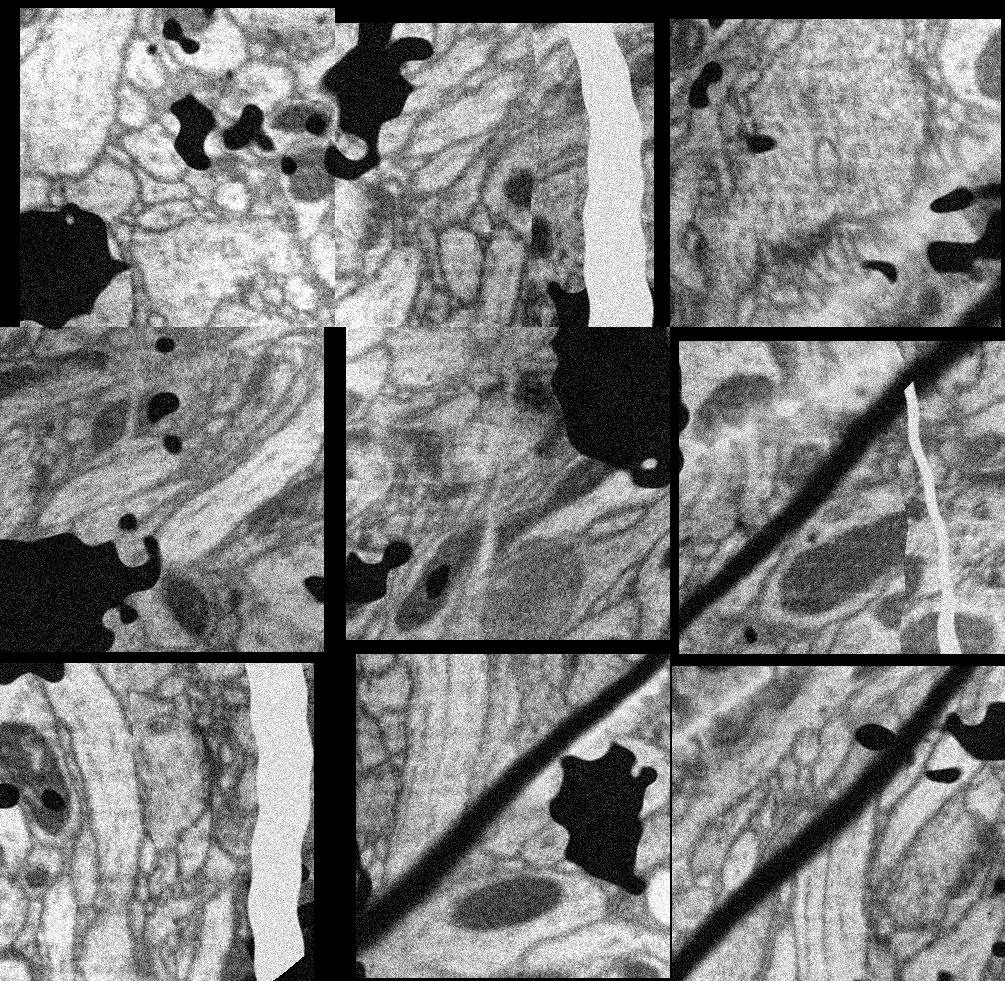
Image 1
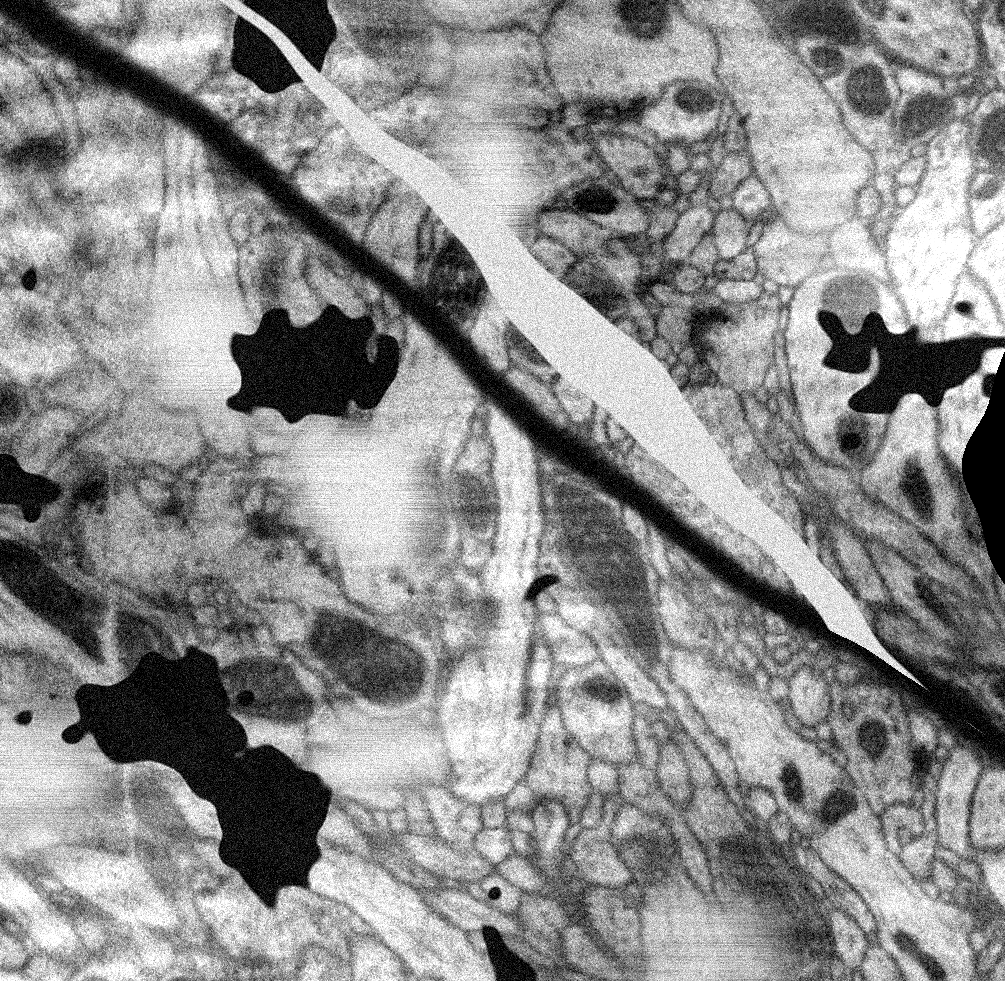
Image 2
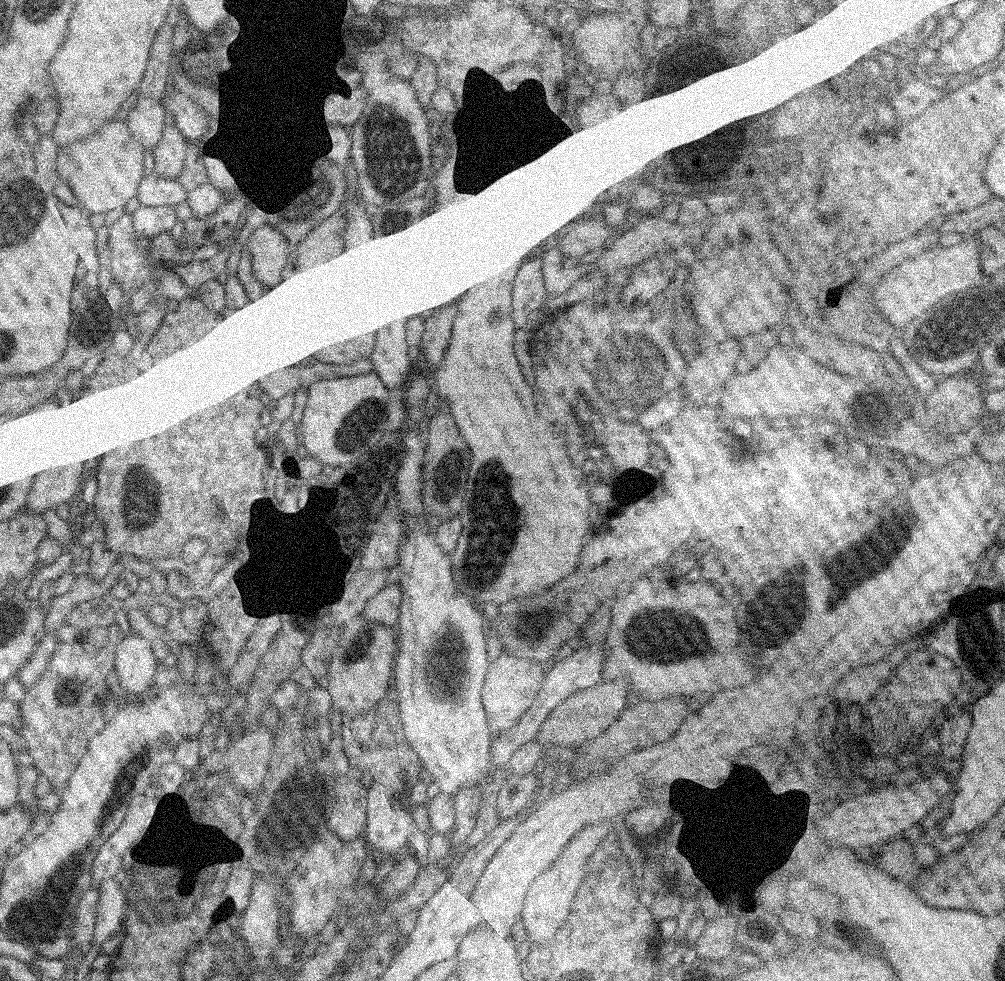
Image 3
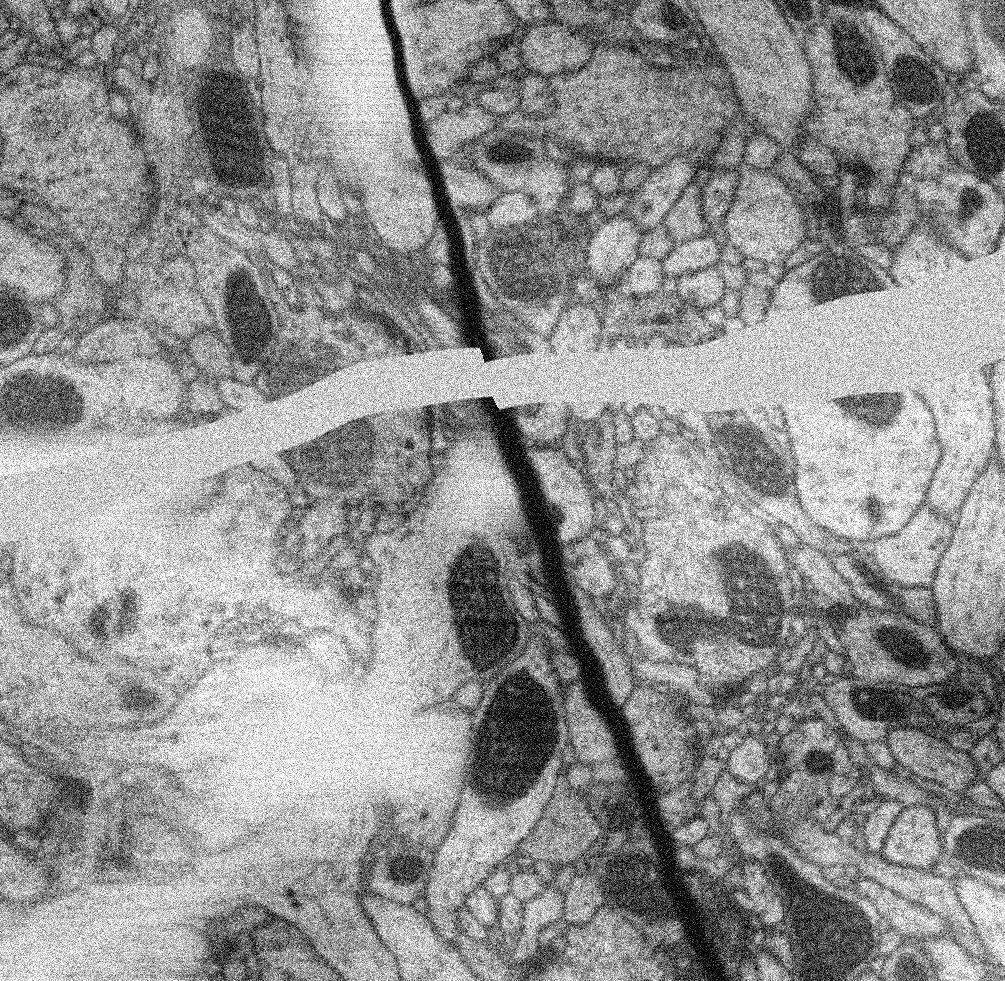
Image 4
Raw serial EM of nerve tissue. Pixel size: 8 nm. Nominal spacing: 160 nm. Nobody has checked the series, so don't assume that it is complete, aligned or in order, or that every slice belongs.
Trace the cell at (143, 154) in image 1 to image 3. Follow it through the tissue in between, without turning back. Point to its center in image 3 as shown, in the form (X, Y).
(168, 155)

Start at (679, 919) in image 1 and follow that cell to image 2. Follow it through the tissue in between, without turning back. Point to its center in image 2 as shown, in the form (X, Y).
(881, 970)

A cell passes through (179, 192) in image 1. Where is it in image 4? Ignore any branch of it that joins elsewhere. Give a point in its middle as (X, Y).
(684, 258)

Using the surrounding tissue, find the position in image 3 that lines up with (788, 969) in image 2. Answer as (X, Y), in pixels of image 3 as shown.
(166, 919)

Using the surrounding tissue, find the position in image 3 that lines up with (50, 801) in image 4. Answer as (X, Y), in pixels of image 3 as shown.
(855, 733)

